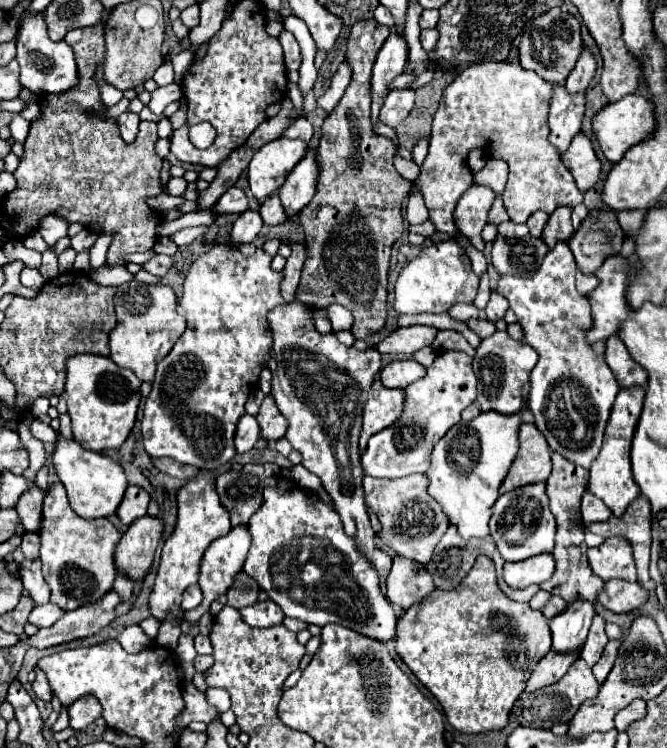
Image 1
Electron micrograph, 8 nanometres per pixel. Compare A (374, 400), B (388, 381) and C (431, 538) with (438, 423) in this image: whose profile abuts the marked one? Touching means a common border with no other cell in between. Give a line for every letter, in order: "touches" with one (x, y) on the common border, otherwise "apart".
A: touches (387, 425)
B: touches (417, 379)
C: touches (394, 478)

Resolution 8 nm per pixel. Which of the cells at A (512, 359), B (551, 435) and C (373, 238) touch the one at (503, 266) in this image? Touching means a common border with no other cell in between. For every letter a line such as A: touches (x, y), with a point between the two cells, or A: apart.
A: apart
B: touches (532, 274)
C: apart

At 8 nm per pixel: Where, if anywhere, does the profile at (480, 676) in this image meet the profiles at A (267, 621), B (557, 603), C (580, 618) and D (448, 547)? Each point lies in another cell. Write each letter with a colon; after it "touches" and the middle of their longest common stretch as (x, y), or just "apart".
A: apart
B: touches (544, 616)
C: touches (550, 633)
D: touches (469, 571)

